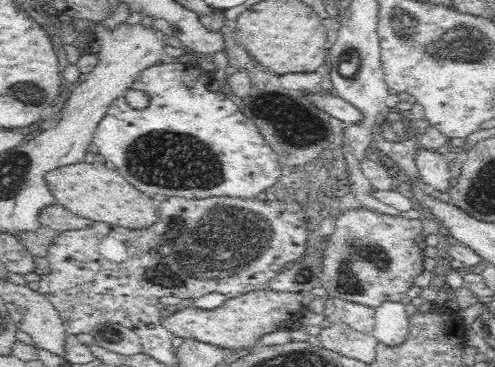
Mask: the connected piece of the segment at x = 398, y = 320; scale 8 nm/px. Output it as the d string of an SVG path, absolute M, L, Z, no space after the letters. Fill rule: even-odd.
M400 302L384 303L374 308L374 318L370 334L386 347L400 347L407 338L408 316L405 305Z

